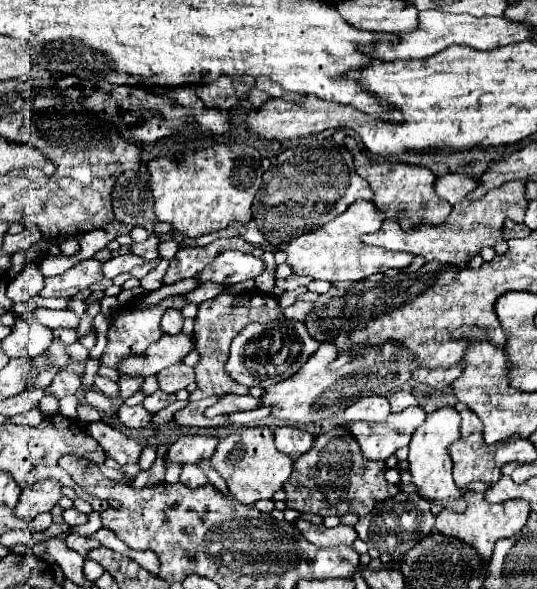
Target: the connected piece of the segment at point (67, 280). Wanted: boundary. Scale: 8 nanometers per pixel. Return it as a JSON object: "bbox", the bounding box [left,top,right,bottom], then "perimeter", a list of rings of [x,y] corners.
{"bbox":[40,258,102,298],"perimeter":[[[90,258],[90,260],[82,260],[76,266],[72,266],[68,272],[64,272],[62,276],[54,276],[54,278],[46,278],[46,288],[40,292],[40,296],[54,296],[54,298],[74,298],[78,292],[82,292],[84,288],[96,284],[102,280],[102,272],[100,272],[100,262]]]}

